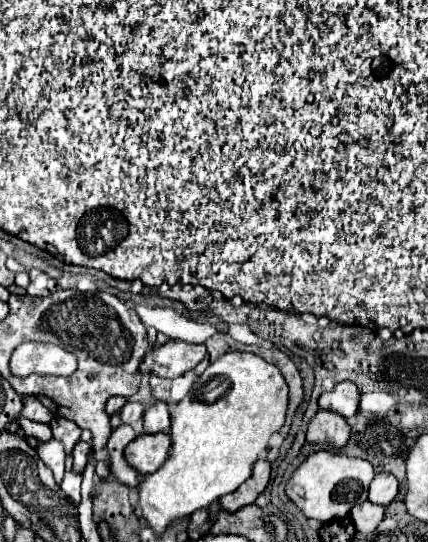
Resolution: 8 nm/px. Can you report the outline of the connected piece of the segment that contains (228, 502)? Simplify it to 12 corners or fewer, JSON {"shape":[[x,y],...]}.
{"shape":[[258,460],[238,492],[220,498],[224,510],[252,504],[268,486],[272,464]]}

